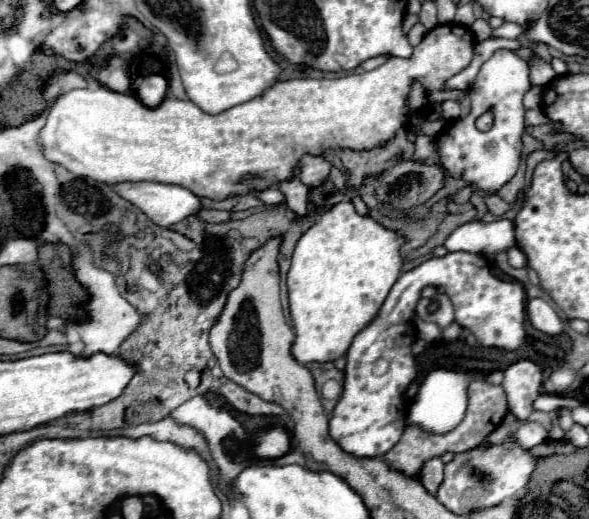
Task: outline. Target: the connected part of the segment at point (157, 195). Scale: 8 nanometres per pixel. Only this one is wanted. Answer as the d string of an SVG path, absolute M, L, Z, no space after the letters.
M121 182L121 184L113 184L111 186L113 192L117 192L119 196L123 196L125 200L133 202L135 206L139 206L155 224L159 226L171 226L175 222L181 222L183 218L197 214L201 210L201 202L199 198L189 192L187 188L175 186L175 184L155 184L155 182Z

